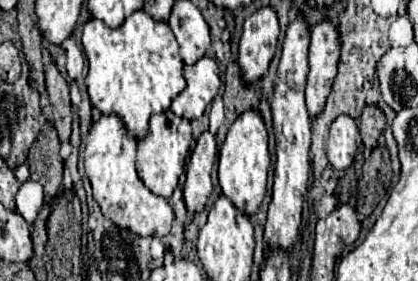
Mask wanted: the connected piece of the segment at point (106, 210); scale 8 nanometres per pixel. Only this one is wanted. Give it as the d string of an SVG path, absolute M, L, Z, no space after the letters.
M101 114L93 124L91 124L91 130L85 138L85 152L83 152L83 158L85 158L85 174L89 176L91 180L91 186L93 186L93 198L99 202L103 214L115 224L115 226L121 226L121 228L129 228L131 232L139 234L139 236L165 236L169 234L171 230L171 224L173 224L173 208L169 206L169 202L163 198L163 196L157 196L153 194L145 184L143 180L139 178L137 170L135 170L135 152L137 152L137 140L127 132L127 126L125 122L121 120L121 116L117 114Z

